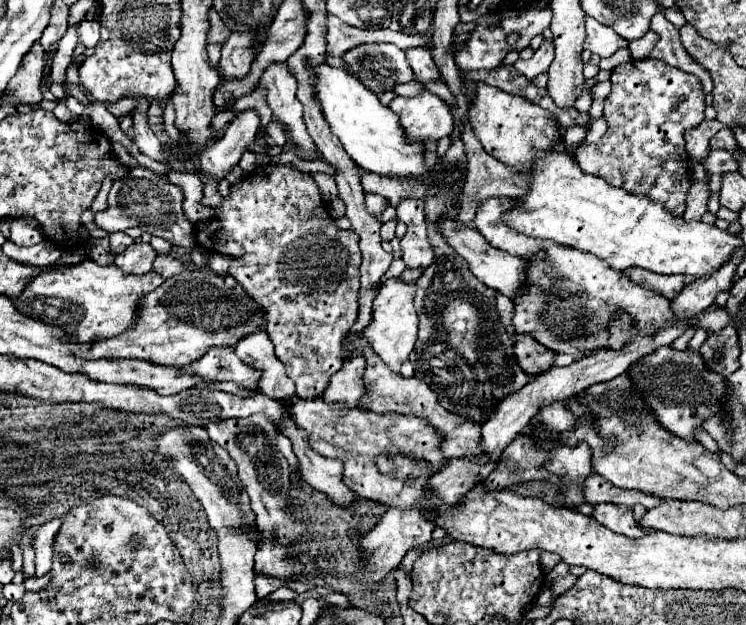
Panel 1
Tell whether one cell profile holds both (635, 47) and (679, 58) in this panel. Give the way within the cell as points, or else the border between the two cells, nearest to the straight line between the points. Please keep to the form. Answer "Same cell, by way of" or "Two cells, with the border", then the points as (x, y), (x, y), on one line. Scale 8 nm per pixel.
Two cells, with the border (648, 59), (660, 40), (660, 36), (651, 29)

